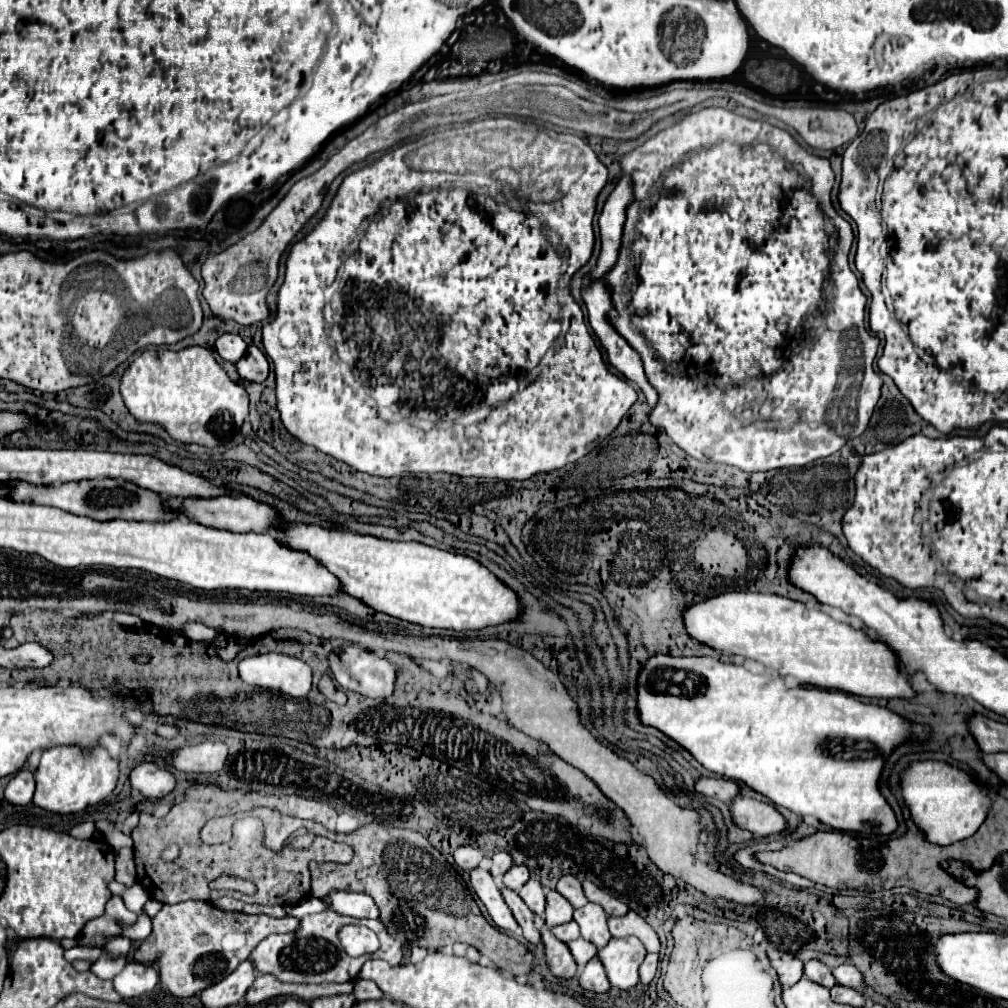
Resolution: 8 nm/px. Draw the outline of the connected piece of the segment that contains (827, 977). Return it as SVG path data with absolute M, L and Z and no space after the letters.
M808 960L804 964L804 976L826 986L826 988L832 988L836 984L834 976L832 976L832 970L822 962L822 960Z

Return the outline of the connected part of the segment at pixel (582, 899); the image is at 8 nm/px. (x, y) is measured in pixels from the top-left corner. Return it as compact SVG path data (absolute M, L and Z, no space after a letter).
M570 874L562 876L562 878L558 880L558 884L556 884L556 890L558 890L566 900L570 900L570 904L572 904L574 908L582 908L584 904L588 904L588 900L586 900L586 896L584 896L584 892L582 892L580 880L578 880L576 876L570 876Z

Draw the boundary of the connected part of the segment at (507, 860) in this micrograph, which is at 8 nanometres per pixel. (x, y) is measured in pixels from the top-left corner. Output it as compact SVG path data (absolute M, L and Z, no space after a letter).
M498 852L498 854L492 856L492 868L490 868L490 872L492 872L492 876L496 880L500 880L510 870L510 866L512 866L512 856L508 852Z

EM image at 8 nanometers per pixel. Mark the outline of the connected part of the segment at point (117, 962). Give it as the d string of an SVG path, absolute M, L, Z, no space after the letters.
M102 948L100 958L92 964L92 972L104 980L114 978L118 972L122 972L122 968L126 966L126 956L112 956L108 950Z

